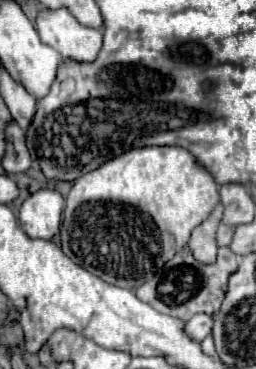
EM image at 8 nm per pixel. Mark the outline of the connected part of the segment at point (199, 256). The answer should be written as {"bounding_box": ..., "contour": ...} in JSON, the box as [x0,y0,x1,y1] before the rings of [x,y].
{"bounding_box":[188,205,224,263],"contour":[[[218,205],[210,213],[210,217],[192,231],[188,247],[190,247],[192,255],[196,257],[196,261],[200,261],[200,263],[216,261],[216,249],[218,249],[216,247],[216,229],[222,221],[222,211],[224,211],[224,207]]]}

